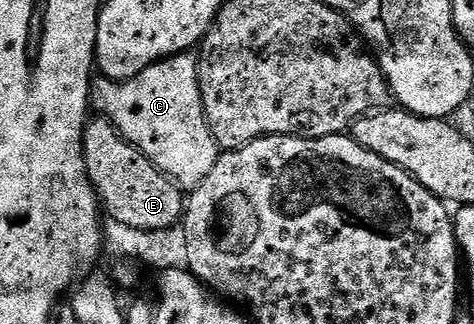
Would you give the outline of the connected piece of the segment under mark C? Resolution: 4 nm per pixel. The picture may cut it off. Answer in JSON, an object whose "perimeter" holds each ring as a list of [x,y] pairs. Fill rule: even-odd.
{"perimeter":[[[194,54],[171,55],[131,79],[96,78],[91,85],[90,102],[132,147],[176,184],[193,189],[211,172],[217,158],[217,144],[203,117],[199,69]]]}

